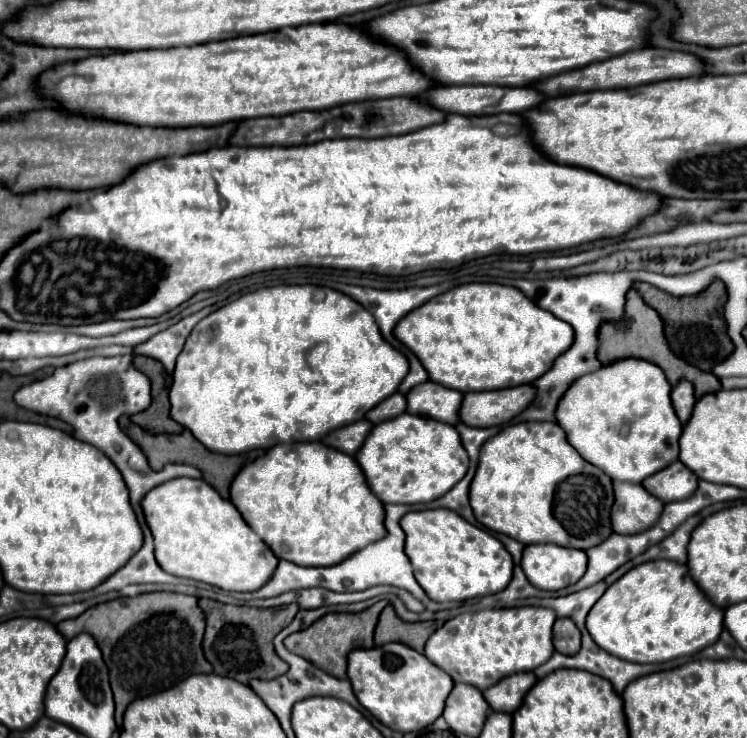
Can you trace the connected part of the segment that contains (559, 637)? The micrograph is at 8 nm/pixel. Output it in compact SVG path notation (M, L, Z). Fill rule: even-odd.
M558 618L554 624L554 648L560 654L576 654L580 650L580 630L570 618Z

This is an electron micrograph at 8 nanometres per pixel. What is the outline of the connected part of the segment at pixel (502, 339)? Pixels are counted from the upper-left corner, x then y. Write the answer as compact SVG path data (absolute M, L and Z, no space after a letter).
M474 282L456 286L432 298L432 302L426 302L420 310L412 310L408 318L398 322L396 338L420 358L432 382L460 392L480 392L536 382L552 368L554 360L572 346L574 330L552 312L536 306L536 302L514 286Z

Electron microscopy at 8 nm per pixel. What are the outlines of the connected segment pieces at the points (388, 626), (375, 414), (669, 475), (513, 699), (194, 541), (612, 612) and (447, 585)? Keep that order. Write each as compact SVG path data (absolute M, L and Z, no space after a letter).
M388 604L380 614L380 620L374 632L374 642L376 646L388 644L388 642L402 642L422 652L432 632L436 632L436 622L404 622L396 616L394 608Z
M396 392L392 394L392 398L386 398L384 402L380 402L380 406L372 408L366 418L372 422L372 424L380 424L384 420L390 420L390 418L396 418L400 416L402 412L406 412L406 398L404 394Z
M674 462L672 466L660 470L660 474L652 474L652 478L646 478L642 484L650 494L668 504L690 498L696 492L698 476L682 462Z
M534 672L512 674L508 678L502 678L496 686L490 686L488 690L484 690L484 698L494 712L514 714L524 694L534 686L534 682L536 682Z
M176 478L168 484L164 482L144 500L144 514L154 534L156 560L174 576L200 580L224 590L254 592L272 578L278 566L274 552L244 522L238 508L204 480Z
M652 560L628 570L604 592L592 606L586 628L602 650L628 662L656 664L692 656L712 646L722 632L722 622L724 610L704 598L704 592L694 584L686 566Z
M454 510L408 512L400 520L406 532L406 554L414 568L414 578L434 602L464 602L496 594L512 580L512 556L490 532L466 522Z

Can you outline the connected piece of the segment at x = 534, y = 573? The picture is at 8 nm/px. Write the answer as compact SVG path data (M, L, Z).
M532 544L524 548L520 562L526 578L540 590L560 590L576 584L586 572L584 550L552 544Z

